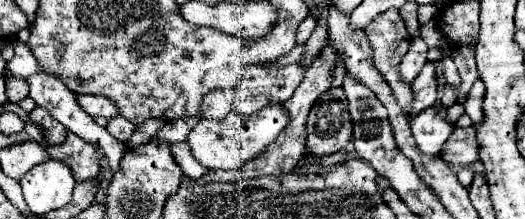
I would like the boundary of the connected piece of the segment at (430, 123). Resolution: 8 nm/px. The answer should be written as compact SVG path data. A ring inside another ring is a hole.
M425 108L411 122L411 132L417 142L417 148L427 156L439 156L443 144L455 130L453 124L445 122L435 108Z

